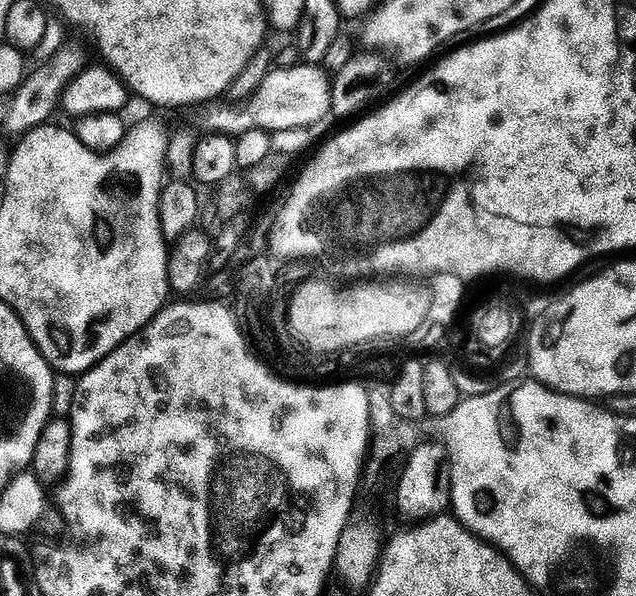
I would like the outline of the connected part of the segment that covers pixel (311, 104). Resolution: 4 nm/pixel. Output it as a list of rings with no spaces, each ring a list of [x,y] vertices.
[[[297,64],[290,69],[274,68],[262,86],[248,98],[247,104],[256,104],[256,100],[264,100],[258,92],[268,92],[268,108],[264,112],[272,112],[272,120],[264,116],[264,120],[256,120],[256,129],[269,134],[278,130],[314,128],[325,117],[331,115],[331,81],[329,73],[319,65]]]

